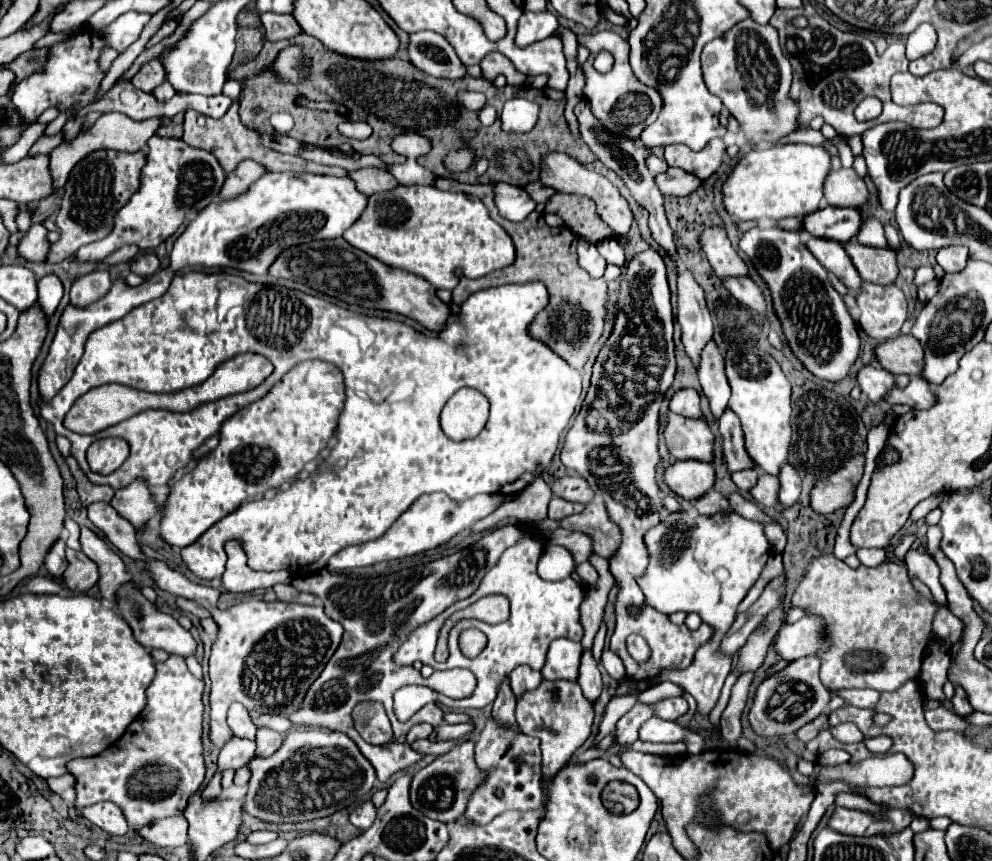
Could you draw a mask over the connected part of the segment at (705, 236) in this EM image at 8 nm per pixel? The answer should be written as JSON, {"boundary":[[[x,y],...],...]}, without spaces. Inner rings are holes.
{"boundary":[[[705,228],[699,236],[701,250],[705,252],[713,272],[723,276],[747,276],[747,264],[736,250],[733,250],[723,228]],[[725,238],[725,240],[723,240]]]}

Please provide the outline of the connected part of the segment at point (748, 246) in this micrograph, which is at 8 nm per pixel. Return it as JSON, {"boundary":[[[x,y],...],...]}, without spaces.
{"boundary":[[[751,228],[739,240],[739,248],[753,262],[753,268],[767,284],[773,310],[783,326],[785,340],[795,358],[815,376],[841,382],[859,356],[859,332],[851,320],[843,298],[831,286],[827,270],[801,242],[799,232],[773,228]]]}

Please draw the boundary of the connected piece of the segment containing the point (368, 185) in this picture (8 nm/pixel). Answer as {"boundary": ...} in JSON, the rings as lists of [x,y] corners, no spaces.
{"boundary":[[[369,166],[369,168],[359,168],[359,170],[351,170],[349,172],[349,178],[355,180],[355,186],[371,196],[371,194],[377,194],[377,192],[383,192],[383,190],[391,190],[395,188],[395,184],[399,184],[391,172],[387,170],[381,170],[381,168],[375,168],[375,166]]]}

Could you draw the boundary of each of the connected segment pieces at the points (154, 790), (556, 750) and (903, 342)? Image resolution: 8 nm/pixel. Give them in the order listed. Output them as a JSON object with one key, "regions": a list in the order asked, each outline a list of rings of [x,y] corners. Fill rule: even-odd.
{"regions":[[[[169,656],[169,660],[157,662],[155,666],[157,676],[147,688],[147,706],[135,722],[129,724],[127,732],[105,752],[91,758],[75,758],[67,764],[67,770],[75,778],[75,812],[101,800],[109,800],[123,810],[129,828],[139,830],[143,824],[151,824],[151,820],[179,816],[185,810],[189,796],[203,784],[203,682],[189,672],[181,656]]],[[[541,680],[539,688],[531,692],[523,692],[523,696],[517,698],[515,706],[515,718],[519,720],[519,730],[527,736],[535,736],[541,740],[541,752],[543,752],[543,782],[541,786],[545,788],[547,782],[565,766],[565,762],[575,754],[575,750],[589,738],[591,734],[591,724],[593,724],[593,704],[587,700],[579,688],[577,682],[569,680]]],[[[899,334],[893,340],[881,342],[875,350],[877,362],[891,374],[919,374],[923,368],[923,348],[913,336]]]]}

